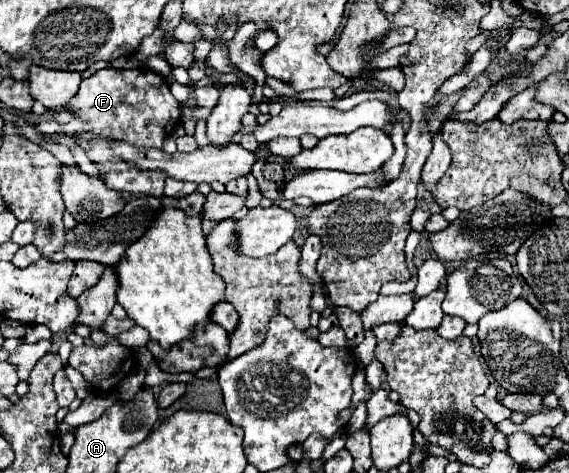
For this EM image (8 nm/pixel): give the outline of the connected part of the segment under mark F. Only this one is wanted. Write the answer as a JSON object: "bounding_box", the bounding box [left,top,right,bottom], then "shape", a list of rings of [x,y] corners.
{"bounding_box":[67,68,181,148],"shape":[[[149,68],[99,70],[91,78],[81,82],[79,92],[75,94],[75,98],[71,98],[67,108],[75,110],[79,118],[89,120],[93,124],[93,134],[123,138],[135,142],[135,146],[147,148],[161,148],[165,136],[171,134],[181,118],[179,104],[171,96],[167,80]]]}

